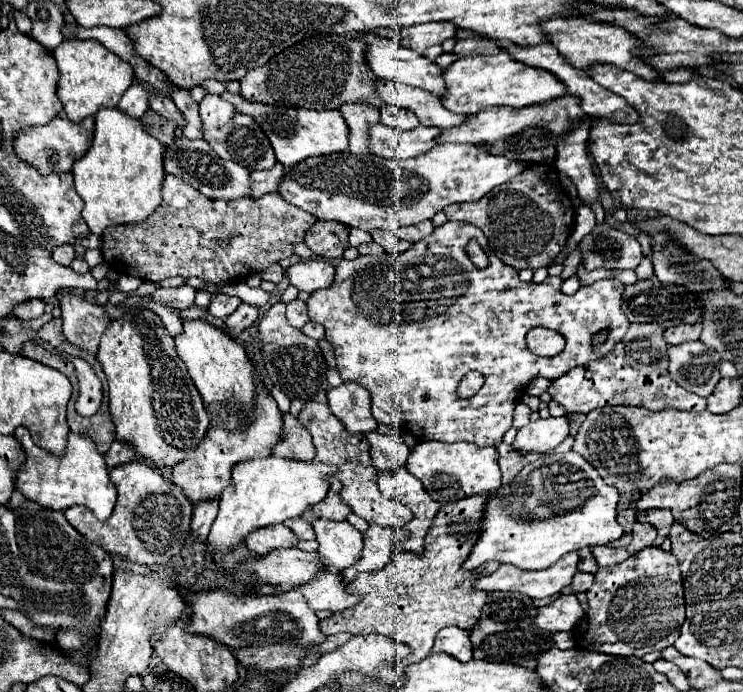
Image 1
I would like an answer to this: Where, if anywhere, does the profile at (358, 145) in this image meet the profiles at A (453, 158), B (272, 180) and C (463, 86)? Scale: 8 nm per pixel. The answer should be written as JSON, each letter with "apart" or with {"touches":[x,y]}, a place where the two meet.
{"A":{"touches":[357,154]},"B":"apart","C":"apart"}

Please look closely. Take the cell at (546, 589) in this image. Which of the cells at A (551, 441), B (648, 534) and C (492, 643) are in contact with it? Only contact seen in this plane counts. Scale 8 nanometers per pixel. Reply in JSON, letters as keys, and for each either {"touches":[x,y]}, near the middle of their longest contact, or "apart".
{"A":"apart","B":"apart","C":{"touches":[512,591]}}

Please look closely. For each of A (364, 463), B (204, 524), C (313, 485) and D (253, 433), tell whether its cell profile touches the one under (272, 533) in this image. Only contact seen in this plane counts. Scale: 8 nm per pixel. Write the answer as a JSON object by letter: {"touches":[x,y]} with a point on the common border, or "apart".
{"A":"apart","B":"apart","C":{"touches":[262,527]},"D":"apart"}

